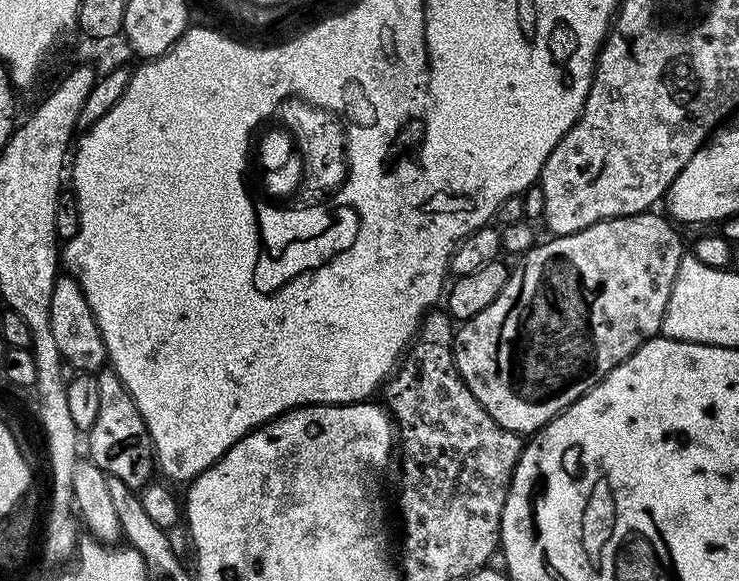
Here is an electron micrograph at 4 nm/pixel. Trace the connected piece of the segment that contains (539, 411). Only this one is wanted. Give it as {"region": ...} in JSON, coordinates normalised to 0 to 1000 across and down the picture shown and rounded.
{"region":[[[878,361],[866,365],[862,372],[825,375],[804,389],[793,389],[793,396],[782,396],[782,403],[747,406],[737,420],[736,415],[727,418],[724,427],[702,442],[700,454],[704,456],[689,466],[685,492],[679,492],[679,506],[674,506],[674,513],[668,513],[668,520],[663,520],[663,527],[658,527],[652,540],[641,540],[641,547],[627,552],[616,566],[612,616],[617,623],[617,635],[631,657],[636,678],[641,678],[647,692],[652,692],[658,713],[663,713],[663,719],[668,719],[674,733],[705,747],[729,744],[755,711],[766,707],[777,690],[792,682],[805,661],[815,657],[815,651],[820,651],[820,644],[825,644],[831,630],[847,623],[847,616],[859,609],[874,587],[894,577],[893,563],[899,552],[901,527],[907,520],[907,499],[912,492],[912,478],[917,472],[917,458],[928,437],[928,427],[915,401],[916,387],[903,370],[892,372],[890,367],[892,363]]]}

